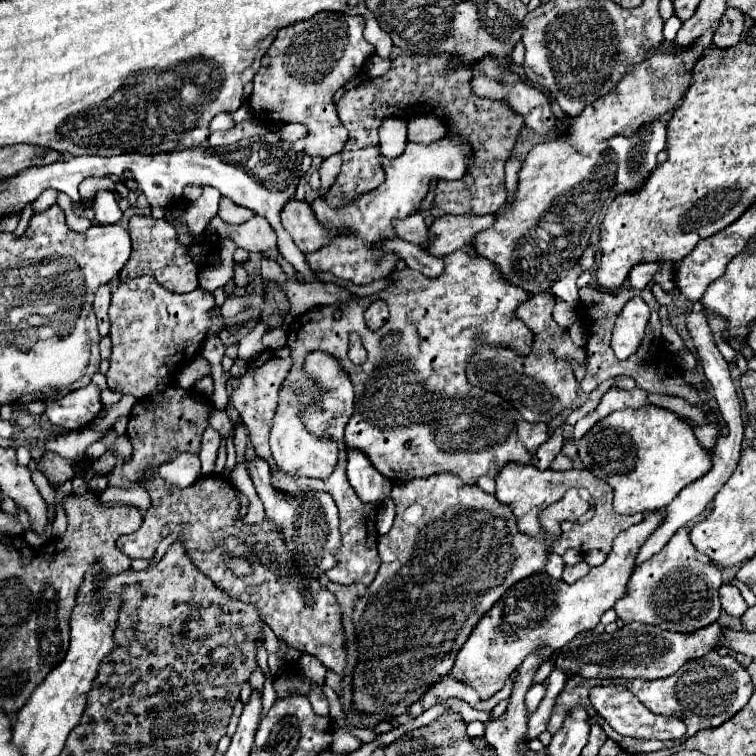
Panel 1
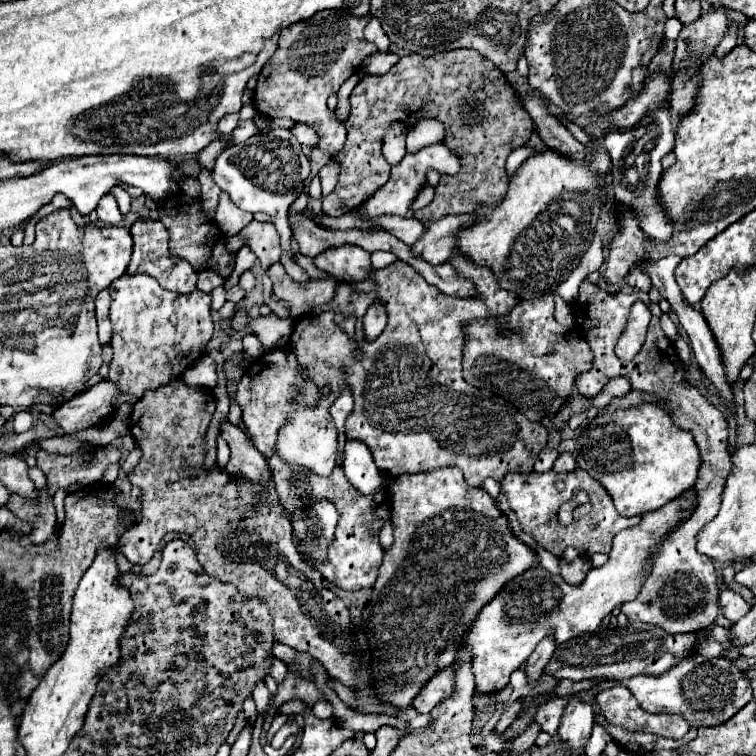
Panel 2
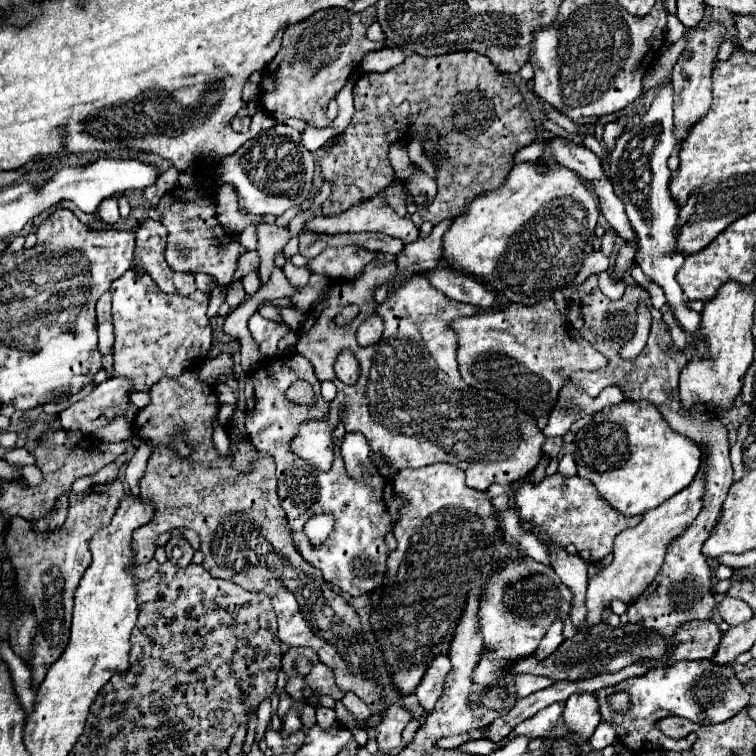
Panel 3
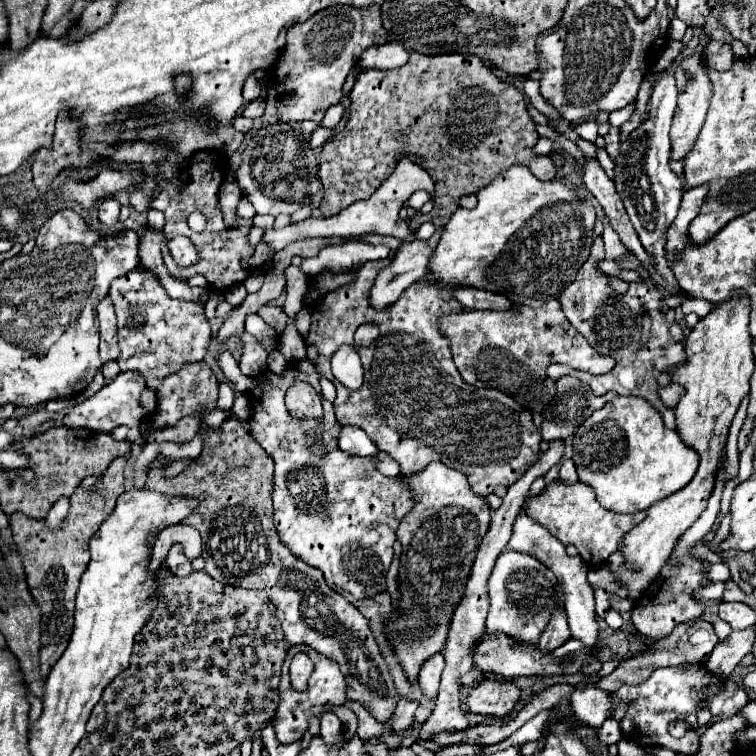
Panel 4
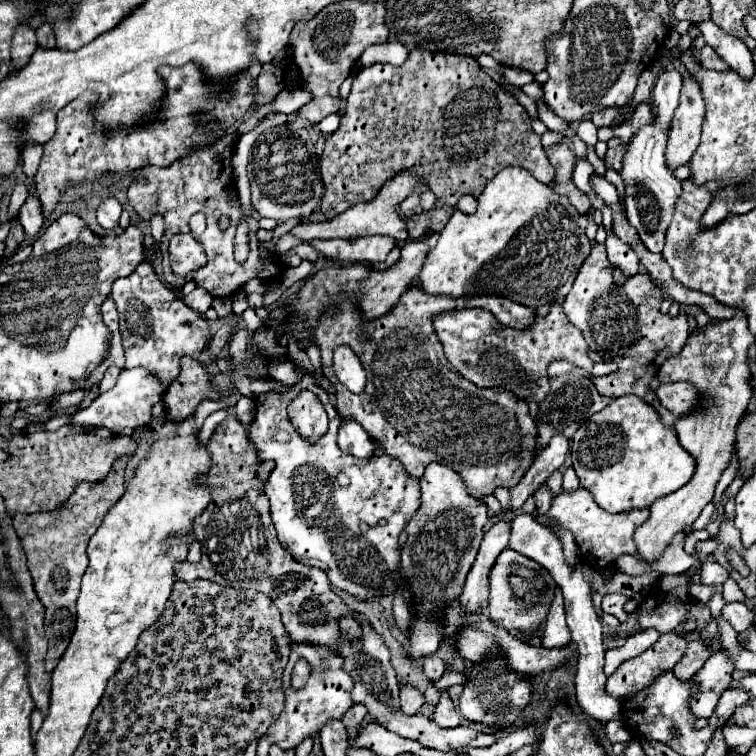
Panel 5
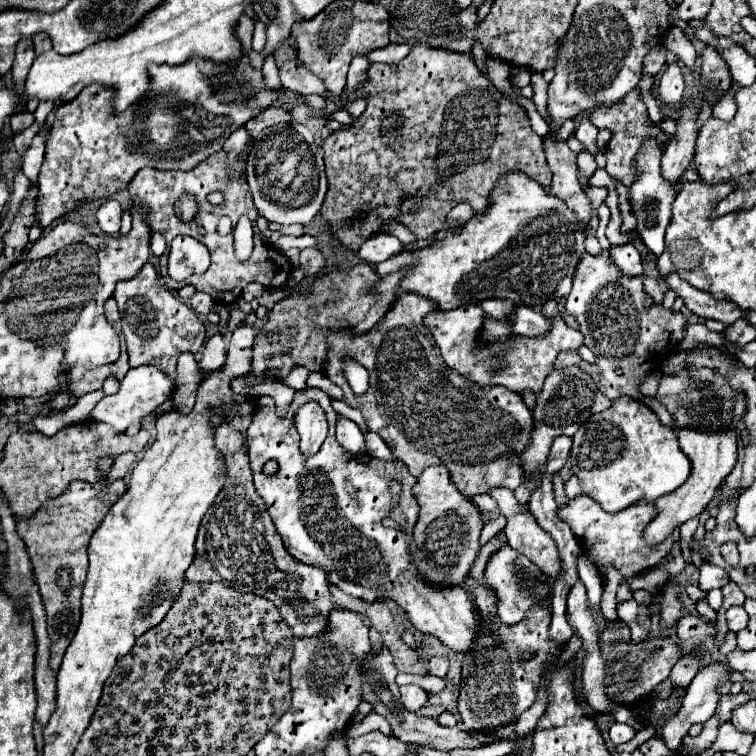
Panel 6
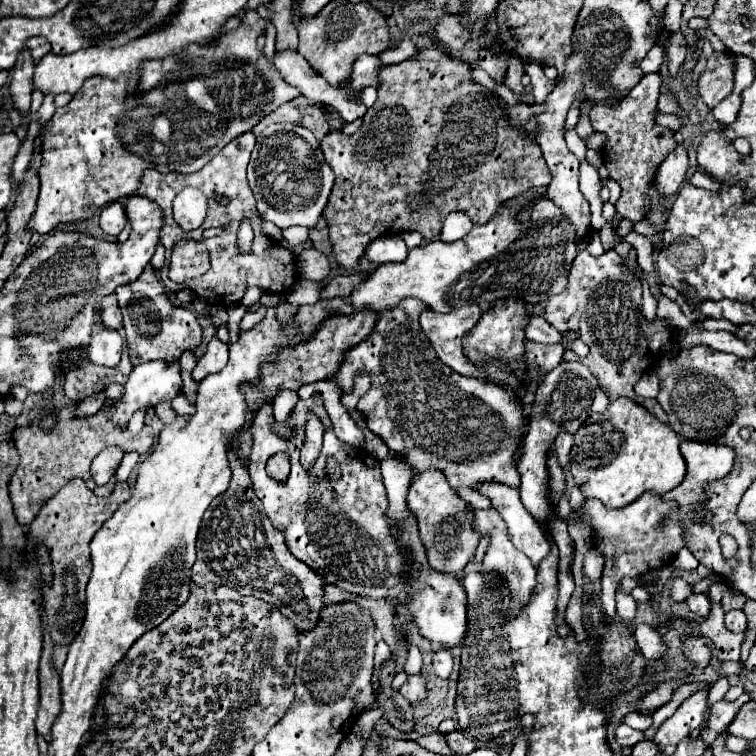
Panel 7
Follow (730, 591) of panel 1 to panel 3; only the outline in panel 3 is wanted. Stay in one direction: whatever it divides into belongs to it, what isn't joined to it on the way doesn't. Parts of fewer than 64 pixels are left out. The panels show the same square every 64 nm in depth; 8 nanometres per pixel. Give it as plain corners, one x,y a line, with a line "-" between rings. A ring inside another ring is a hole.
730,594
724,596
724,600
720,602
718,612
720,612
722,620
728,622
730,626
738,626
738,624
750,620
752,614
754,614
752,608
750,608
744,600
740,600
740,598
736,598
736,596
730,596

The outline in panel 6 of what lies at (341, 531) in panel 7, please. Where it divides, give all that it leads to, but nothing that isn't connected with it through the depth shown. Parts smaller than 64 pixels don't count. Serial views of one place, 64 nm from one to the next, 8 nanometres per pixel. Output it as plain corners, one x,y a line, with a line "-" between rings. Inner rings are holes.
306,388
294,394
286,416
276,416
274,402
264,406
260,404
252,424
248,426
246,444
254,484
268,506
284,548
298,562
322,568
330,584
336,584
350,596
366,602
378,598
394,600
402,610
406,610
416,630
436,636
456,652
468,654
480,636
478,628
482,622
468,592
462,588
452,588
452,592
436,592
436,588
428,588
408,558
412,528
418,520
418,502
412,496
416,478
400,460
382,462
370,454
352,456
344,452
336,442
336,420
338,412
332,408
330,396
318,388
-
308,400
320,402
330,424
328,436
314,456
302,454
300,438
294,428
294,412
-
272,458
278,460
278,472
274,476
264,476
262,466
-
392,482
402,486
396,502
390,492

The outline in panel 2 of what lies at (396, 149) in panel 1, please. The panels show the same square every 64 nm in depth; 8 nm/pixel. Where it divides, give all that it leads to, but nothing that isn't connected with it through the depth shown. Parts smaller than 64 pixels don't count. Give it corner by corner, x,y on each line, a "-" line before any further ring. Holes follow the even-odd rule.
390,124
384,140
382,140
382,154
390,164
398,164
406,154
406,128
404,124

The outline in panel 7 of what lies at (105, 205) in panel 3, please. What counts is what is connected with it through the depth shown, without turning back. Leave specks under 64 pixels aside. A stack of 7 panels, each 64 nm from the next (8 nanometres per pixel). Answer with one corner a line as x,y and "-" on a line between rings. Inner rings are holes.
112,202
106,204
100,212
100,228
104,230
104,234
108,236
118,236
120,230
126,224
126,214
124,214
124,206
120,202

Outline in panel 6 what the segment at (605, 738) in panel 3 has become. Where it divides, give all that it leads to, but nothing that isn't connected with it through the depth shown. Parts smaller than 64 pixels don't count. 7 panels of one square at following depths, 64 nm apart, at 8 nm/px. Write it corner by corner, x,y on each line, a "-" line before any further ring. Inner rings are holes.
614,722
614,724
610,726
610,740
612,740
614,744
630,742
630,740
634,738
634,734
636,734
636,730
634,730
632,726
628,726
628,724
618,724
618,722

